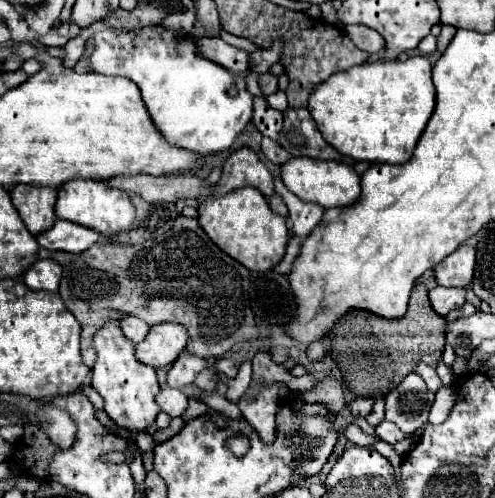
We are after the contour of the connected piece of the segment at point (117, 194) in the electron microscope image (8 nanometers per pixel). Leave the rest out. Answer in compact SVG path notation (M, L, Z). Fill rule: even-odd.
M71 178L61 188L57 188L57 202L55 202L57 218L83 224L87 228L97 230L99 234L111 238L123 230L133 226L135 208L123 190L111 188L107 182L91 180L91 178Z

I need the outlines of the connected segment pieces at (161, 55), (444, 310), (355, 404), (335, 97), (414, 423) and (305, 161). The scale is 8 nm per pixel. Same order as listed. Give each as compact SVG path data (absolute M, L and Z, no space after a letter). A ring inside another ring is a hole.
M149 26L143 30L121 32L121 34L113 30L103 30L97 32L93 40L95 40L95 50L91 54L93 72L123 76L133 80L141 90L141 98L145 102L145 108L149 110L149 116L153 118L153 124L157 126L159 134L169 140L171 146L185 148L201 156L213 156L227 150L251 120L253 96L245 90L245 74L233 76L223 66L197 56L195 42L189 36L175 34L163 26ZM233 88L237 88L235 96L231 94Z
M433 288L429 290L429 302L431 308L439 314L439 316L447 316L451 310L459 308L465 304L465 288Z
M355 398L351 404L349 404L349 410L353 416L361 416L361 418L367 418L371 408L373 408L373 402L375 400L369 400L369 398Z
M425 56L401 60L377 60L331 74L309 96L309 112L323 138L341 154L355 160L405 164L425 130L435 108L431 64Z
M409 374L385 396L385 420L397 424L401 432L411 436L427 422L433 400L435 392L425 386L425 380Z
M289 158L289 162L285 162L281 166L281 178L283 178L285 186L289 188L289 192L293 192L297 198L301 198L305 202L317 202L323 208L349 206L361 194L361 184L359 184L357 172L351 166L347 166L343 162L335 162L335 160L317 162L315 158Z

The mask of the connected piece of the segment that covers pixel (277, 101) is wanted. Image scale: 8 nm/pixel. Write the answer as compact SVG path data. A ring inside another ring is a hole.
M275 92L275 94L271 94L271 96L267 96L267 102L269 102L269 106L271 108L275 108L275 110L285 110L287 108L287 96L285 96L285 92Z

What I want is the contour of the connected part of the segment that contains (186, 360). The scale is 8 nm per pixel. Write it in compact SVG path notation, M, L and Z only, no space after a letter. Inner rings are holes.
M183 352L171 366L169 374L167 374L167 384L171 388L179 388L183 390L185 386L191 386L195 382L195 376L207 368L211 362L209 360L203 360L199 356L193 356L193 354L187 354Z

